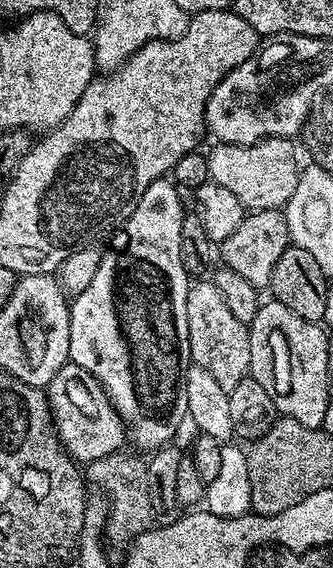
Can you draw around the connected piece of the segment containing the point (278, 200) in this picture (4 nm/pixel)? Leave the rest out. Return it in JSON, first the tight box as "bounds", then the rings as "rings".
{"bounds":[208,138,300,212],"rings":[[[268,138],[255,144],[220,144],[215,143],[214,149],[208,152],[208,170],[210,179],[227,190],[232,190],[236,198],[240,198],[243,209],[259,212],[260,210],[272,210],[273,208],[285,209],[286,203],[292,198],[292,190],[296,190],[300,163],[294,153],[295,141],[290,138]]]}

